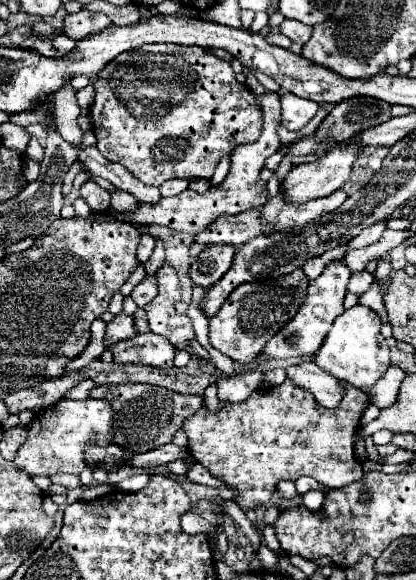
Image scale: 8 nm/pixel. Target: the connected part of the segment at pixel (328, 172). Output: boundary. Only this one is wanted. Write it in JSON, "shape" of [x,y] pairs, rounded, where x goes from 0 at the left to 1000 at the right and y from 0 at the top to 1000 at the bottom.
{"shape":[[[808,255],[808,262],[788,262],[760,279],[707,286],[673,317],[683,341],[707,352],[731,352],[817,328],[837,314],[861,266],[865,255],[846,255],[846,262]]]}

